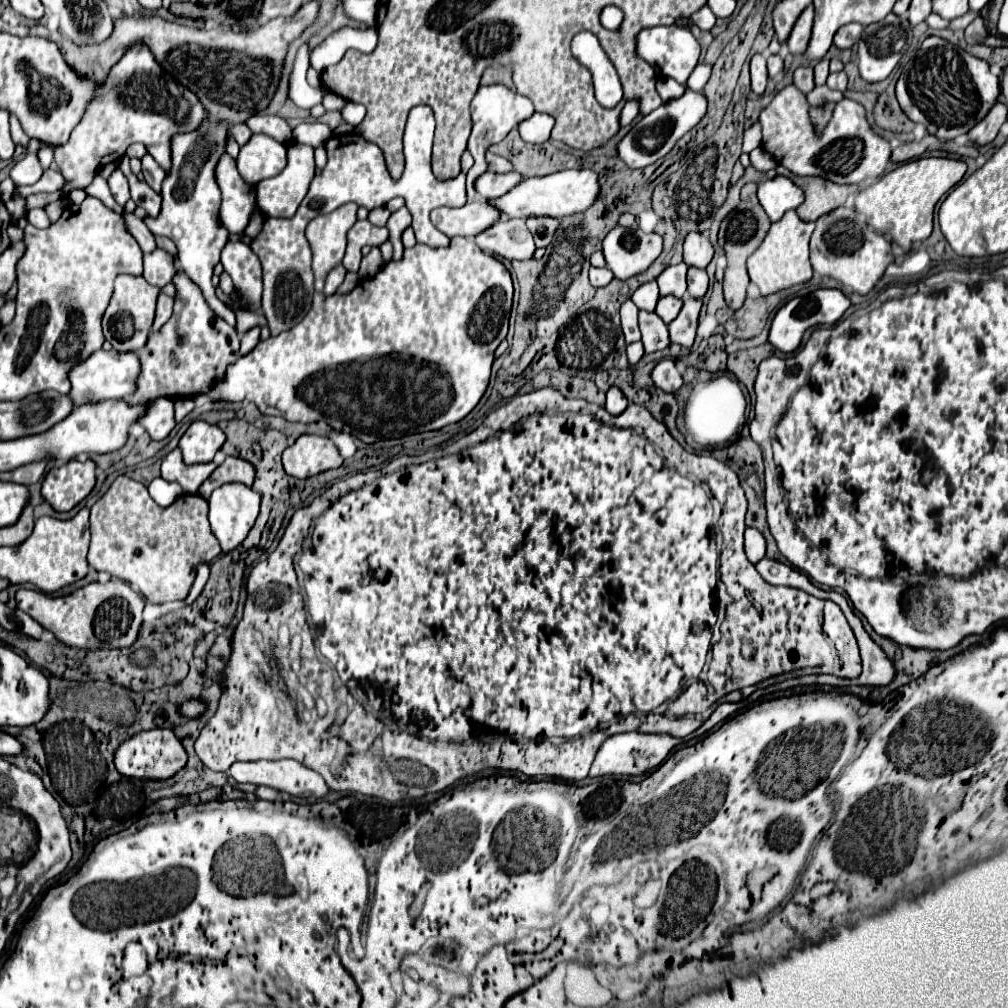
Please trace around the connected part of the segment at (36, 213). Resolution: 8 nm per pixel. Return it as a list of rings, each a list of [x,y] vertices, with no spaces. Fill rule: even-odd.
[[[43,208],[29,210],[27,220],[29,220],[35,228],[49,228],[49,226],[51,226],[51,222],[49,222],[49,218],[47,218],[47,214],[45,214],[45,210],[43,210]]]

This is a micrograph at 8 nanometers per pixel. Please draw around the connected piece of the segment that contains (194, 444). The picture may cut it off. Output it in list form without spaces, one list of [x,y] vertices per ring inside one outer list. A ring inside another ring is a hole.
[[[193,422],[187,432],[179,440],[179,448],[183,452],[183,462],[185,464],[205,464],[211,462],[213,456],[221,450],[225,444],[225,432],[207,422]]]

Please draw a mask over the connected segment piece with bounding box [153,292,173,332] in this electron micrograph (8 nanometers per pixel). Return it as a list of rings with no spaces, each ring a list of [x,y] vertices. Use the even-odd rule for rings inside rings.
[[[163,292],[159,294],[159,300],[157,300],[157,316],[155,316],[155,324],[153,324],[153,330],[157,332],[173,314],[173,298],[171,296],[165,296]]]

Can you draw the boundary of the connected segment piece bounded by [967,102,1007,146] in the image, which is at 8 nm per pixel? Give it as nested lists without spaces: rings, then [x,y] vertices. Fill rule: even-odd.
[[[997,102],[993,108],[991,108],[991,112],[977,124],[977,126],[973,126],[971,130],[969,130],[969,140],[971,142],[975,142],[975,144],[989,144],[989,142],[993,142],[995,140],[995,136],[997,136],[997,132],[999,132],[999,128],[1001,128],[1001,124],[1007,120],[1007,106],[1005,104],[1001,104],[1001,102]]]

